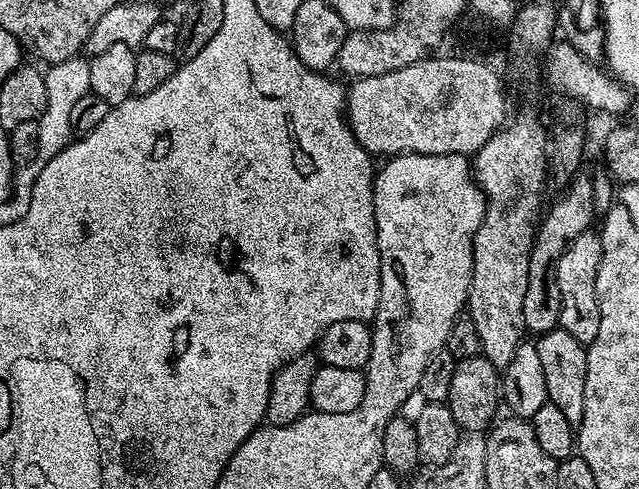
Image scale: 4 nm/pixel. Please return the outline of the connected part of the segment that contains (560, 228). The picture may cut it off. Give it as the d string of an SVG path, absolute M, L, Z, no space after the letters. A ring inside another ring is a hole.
M584 172L577 173L567 183L568 186L556 198L552 207L543 211L536 228L536 237L532 239L530 252L530 272L526 284L526 296L522 299L522 320L529 335L539 336L557 329L562 312L562 292L558 292L556 262L568 251L568 243L582 236L593 225L592 218L597 215L592 192L591 177Z

